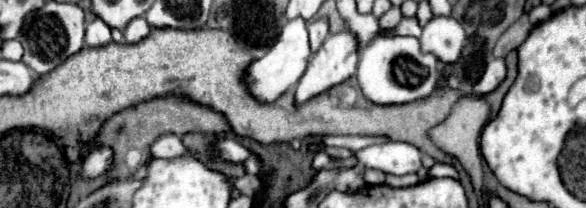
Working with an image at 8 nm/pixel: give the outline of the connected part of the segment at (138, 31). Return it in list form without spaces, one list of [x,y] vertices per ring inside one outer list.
[[[134,17],[126,27],[124,27],[124,39],[128,43],[138,43],[150,33],[150,25],[144,21],[144,17]]]

